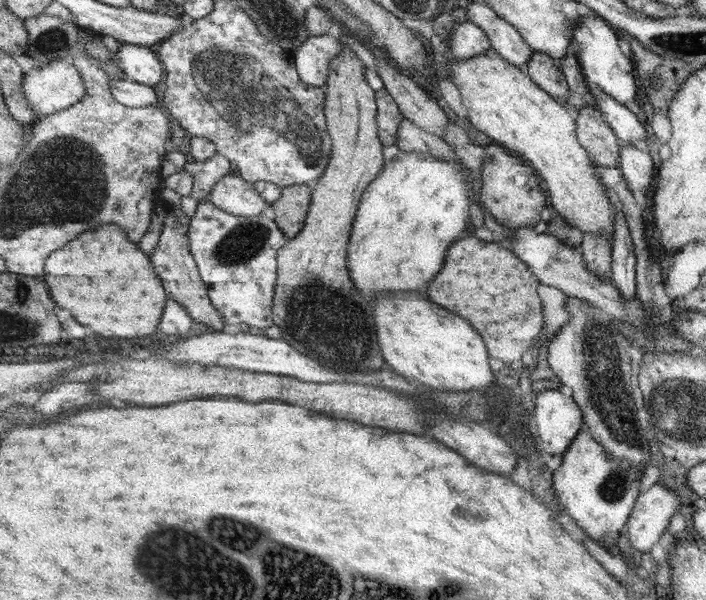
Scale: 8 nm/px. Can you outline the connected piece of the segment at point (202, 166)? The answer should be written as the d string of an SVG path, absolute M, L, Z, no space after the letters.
M218 154L206 162L189 162L184 167L194 177L194 189L190 194L197 200L209 200L213 187L223 177L233 174L231 161L225 156Z

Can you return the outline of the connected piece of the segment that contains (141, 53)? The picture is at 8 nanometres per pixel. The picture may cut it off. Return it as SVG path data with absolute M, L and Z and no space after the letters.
M120 42L116 58L117 66L132 81L151 87L165 78L166 70L162 60L148 46Z

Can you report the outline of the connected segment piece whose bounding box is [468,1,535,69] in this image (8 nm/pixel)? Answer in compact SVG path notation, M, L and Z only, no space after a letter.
M479 1L468 4L468 19L480 26L490 38L492 48L507 62L526 69L535 50L525 42L520 30L503 20L494 8Z

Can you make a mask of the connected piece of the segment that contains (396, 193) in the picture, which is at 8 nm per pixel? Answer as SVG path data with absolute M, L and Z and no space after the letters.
M400 151L396 156L396 160L386 163L386 169L383 170L379 177L367 187L365 193L363 193L362 201L360 202L359 210L354 222L354 228L352 229L350 246L348 248L348 266L350 267L350 273L355 278L355 284L363 290L365 298L373 300L375 296L379 296L381 293L399 293L399 290L427 290L427 284L437 276L437 272L443 268L445 264L445 256L447 256L447 250L449 246L461 238L461 236L467 235L471 231L471 218L472 201L470 199L470 188L466 182L466 176L461 172L461 166L453 166L451 162L447 162L447 159L433 156L431 153L422 152L407 152Z

